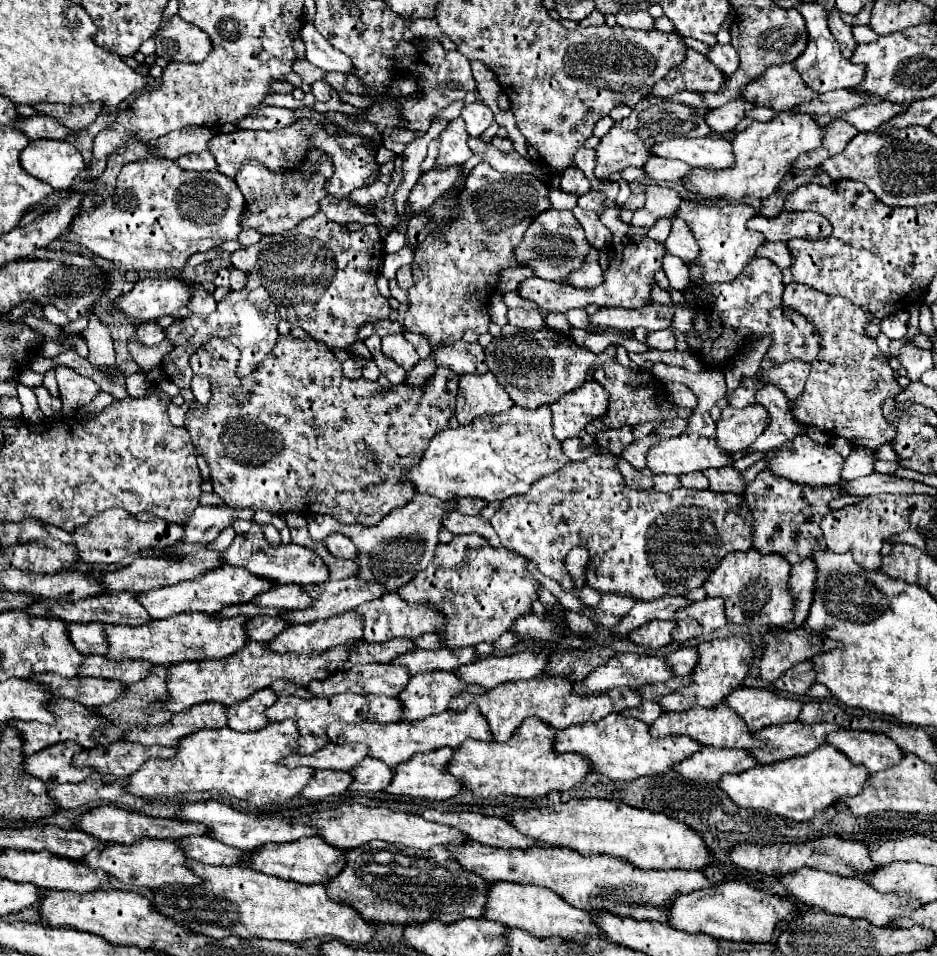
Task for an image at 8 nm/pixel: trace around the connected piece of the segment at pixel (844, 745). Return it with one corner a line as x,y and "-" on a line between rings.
838,730
828,736
828,744
842,750
854,764
864,764
870,772
890,768
904,756
892,738
878,732
864,730

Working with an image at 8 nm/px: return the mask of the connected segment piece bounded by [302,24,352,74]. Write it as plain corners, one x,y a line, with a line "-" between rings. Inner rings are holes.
306,24
302,28
302,38
306,44
306,60
322,70
336,70
336,72
344,72
350,74
352,72
352,60
348,60
348,56
340,54
340,50
332,48
318,32
312,24

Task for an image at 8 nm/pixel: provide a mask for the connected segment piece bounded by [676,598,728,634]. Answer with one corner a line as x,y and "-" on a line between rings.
704,598
704,600
680,610
676,618
678,620
680,618
698,620
706,634
710,634
710,632
714,632
718,628
724,628
728,624
726,612
724,612
724,600
720,600
720,598

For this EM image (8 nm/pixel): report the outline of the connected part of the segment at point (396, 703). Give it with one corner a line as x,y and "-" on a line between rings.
370,694
368,700
370,700
370,712
368,712
370,720
384,722
384,724
402,720
404,708
400,708
400,700
390,696
374,696
374,694

